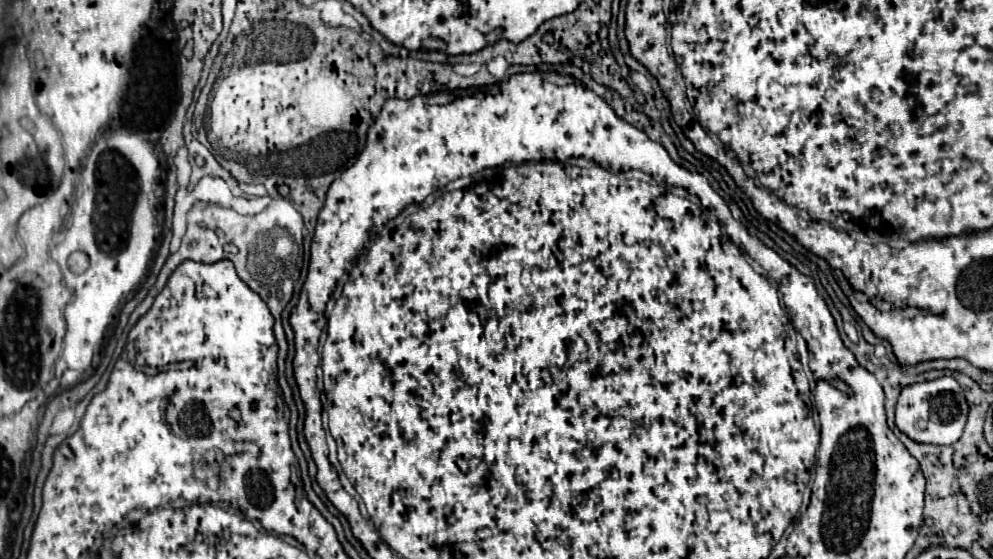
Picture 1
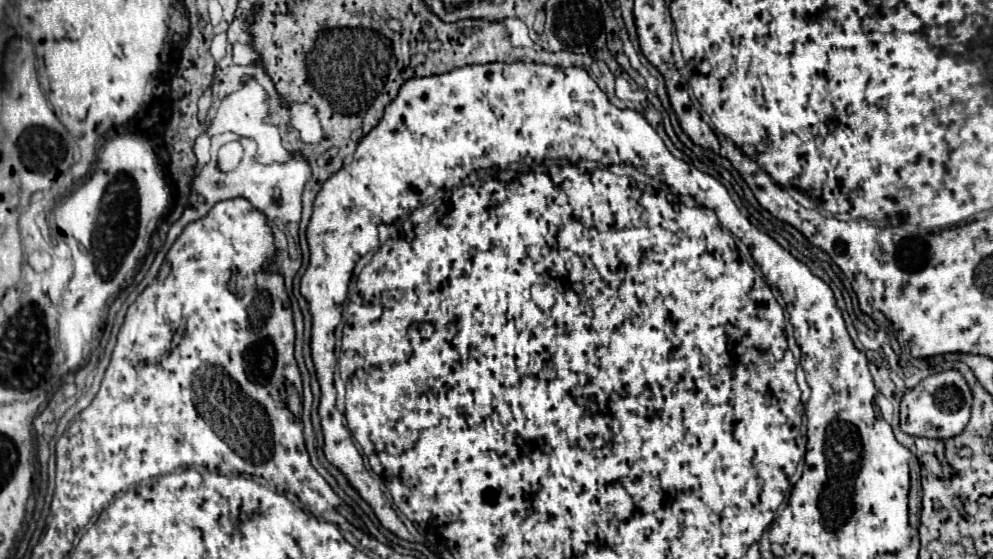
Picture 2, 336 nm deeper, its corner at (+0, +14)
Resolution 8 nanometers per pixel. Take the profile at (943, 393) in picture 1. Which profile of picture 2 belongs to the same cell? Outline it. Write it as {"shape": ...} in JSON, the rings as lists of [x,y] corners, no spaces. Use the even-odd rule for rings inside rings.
{"shape":[[[946,370],[924,378],[916,388],[908,390],[900,404],[900,428],[912,436],[924,438],[954,438],[958,436],[970,420],[972,392],[964,376],[958,370]]]}

